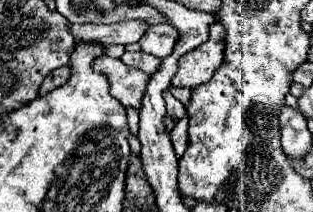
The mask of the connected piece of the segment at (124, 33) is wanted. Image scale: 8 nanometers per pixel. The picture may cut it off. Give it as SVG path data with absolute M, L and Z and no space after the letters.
M125 20L117 24L79 24L71 26L71 34L77 40L85 42L99 42L99 44L131 44L139 42L145 30L149 28L143 20Z

